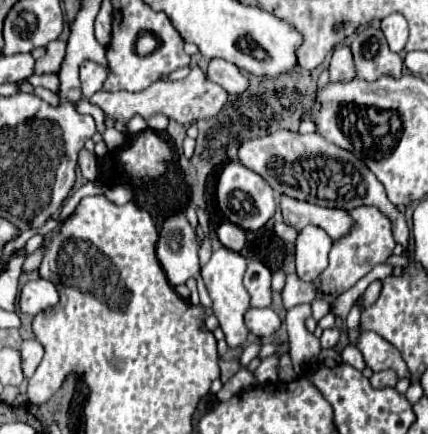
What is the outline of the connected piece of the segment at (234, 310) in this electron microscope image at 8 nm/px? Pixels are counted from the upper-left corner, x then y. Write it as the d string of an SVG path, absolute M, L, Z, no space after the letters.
M220 248L212 252L212 258L202 268L202 280L208 288L208 294L214 302L214 316L220 322L220 328L226 334L226 342L230 348L240 348L248 340L248 328L244 324L244 312L250 308L250 294L246 292L242 284L242 276L246 270L246 258L238 252L232 252L228 248Z

